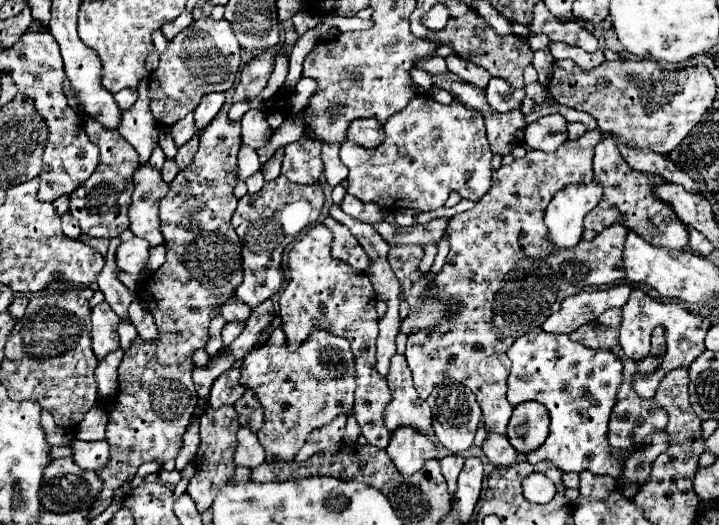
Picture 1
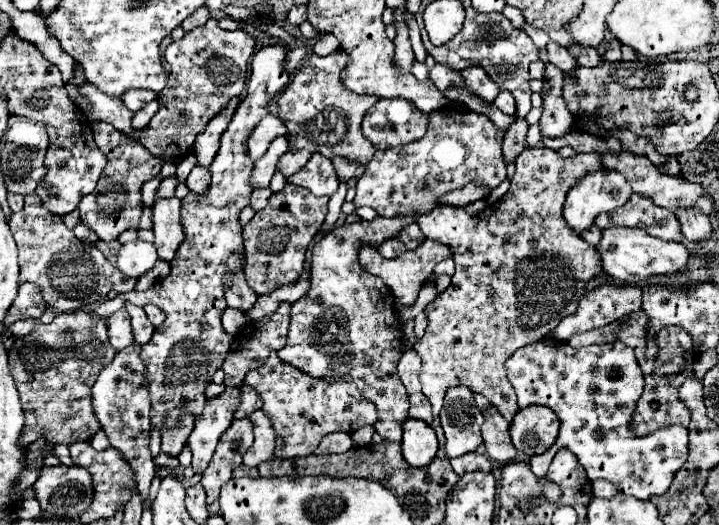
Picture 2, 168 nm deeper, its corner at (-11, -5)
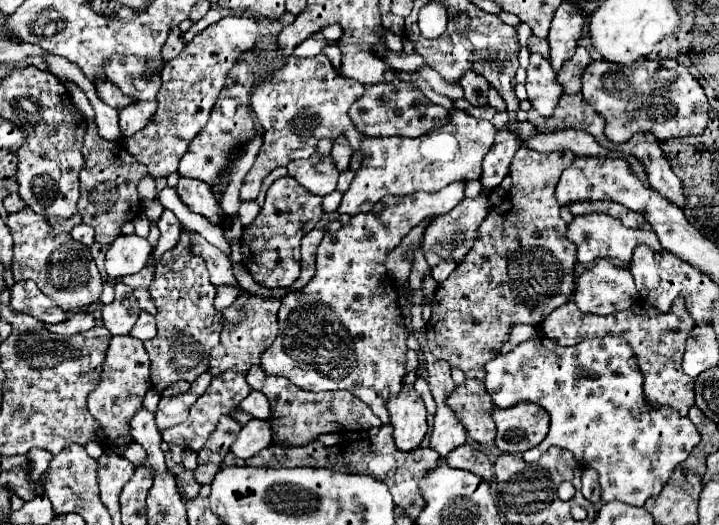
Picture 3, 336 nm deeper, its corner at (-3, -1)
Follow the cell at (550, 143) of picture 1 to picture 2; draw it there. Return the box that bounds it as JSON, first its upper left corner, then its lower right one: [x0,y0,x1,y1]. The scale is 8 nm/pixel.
[542,63,574,137]

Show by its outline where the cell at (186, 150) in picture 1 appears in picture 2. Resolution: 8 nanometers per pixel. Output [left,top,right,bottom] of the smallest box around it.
[186,167,210,193]

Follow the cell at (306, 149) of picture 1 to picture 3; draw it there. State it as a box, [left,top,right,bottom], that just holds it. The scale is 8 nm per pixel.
[288,157,338,195]

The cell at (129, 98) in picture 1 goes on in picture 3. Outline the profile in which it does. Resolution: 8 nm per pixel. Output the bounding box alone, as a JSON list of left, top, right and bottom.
[106,57,160,101]

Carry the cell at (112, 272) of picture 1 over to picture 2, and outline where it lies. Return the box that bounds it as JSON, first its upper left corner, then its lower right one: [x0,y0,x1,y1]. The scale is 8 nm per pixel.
[126,303,154,343]

